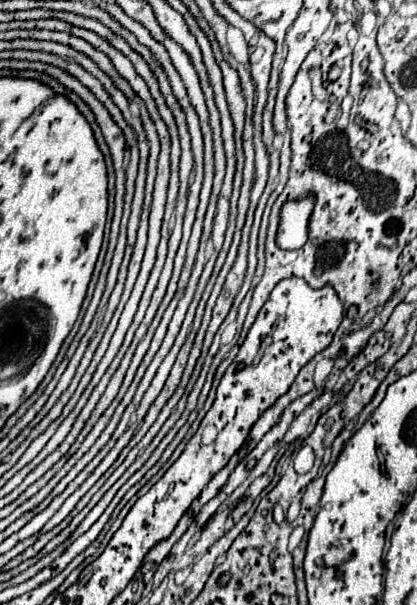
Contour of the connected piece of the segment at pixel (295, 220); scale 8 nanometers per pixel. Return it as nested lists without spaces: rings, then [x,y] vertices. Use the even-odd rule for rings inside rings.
[[[307,194],[299,200],[287,200],[279,212],[277,246],[301,248],[309,240],[309,220],[315,208],[315,196]]]

